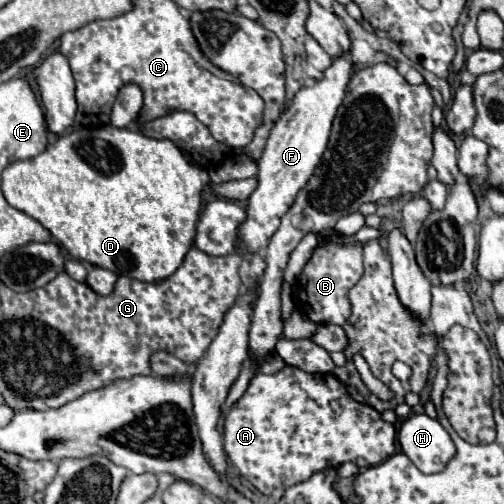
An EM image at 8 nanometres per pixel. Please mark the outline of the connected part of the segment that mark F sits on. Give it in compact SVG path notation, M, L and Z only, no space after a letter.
M344 54L332 62L332 66L324 72L322 80L304 86L294 96L290 108L286 108L286 112L278 118L278 122L270 130L264 154L258 160L258 188L252 192L248 200L246 208L248 218L238 232L238 244L244 244L246 252L258 252L268 244L270 236L280 226L280 218L294 204L298 190L304 188L308 178L314 174L314 168L322 160L322 154L328 146L330 126L338 106L344 100L350 76L352 76L350 54Z

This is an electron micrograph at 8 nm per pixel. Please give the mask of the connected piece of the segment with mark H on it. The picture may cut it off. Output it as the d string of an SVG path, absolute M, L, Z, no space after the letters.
M412 414L402 420L398 428L398 442L402 452L424 474L444 470L448 460L456 454L450 434L438 420L426 414Z

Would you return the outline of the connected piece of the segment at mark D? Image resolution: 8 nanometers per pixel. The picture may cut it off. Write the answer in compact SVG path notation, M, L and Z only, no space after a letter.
M112 126L84 128L84 130L76 130L76 132L64 134L52 146L48 146L42 154L38 154L38 156L34 156L30 160L12 162L2 172L2 192L4 192L6 202L10 206L14 206L16 210L20 210L20 212L32 216L34 220L38 220L44 228L48 228L50 234L54 236L54 240L74 260L84 260L84 262L90 262L90 264L94 264L98 268L106 268L106 270L114 272L116 276L130 276L130 278L136 278L140 282L160 282L160 280L166 280L182 264L186 252L194 244L196 222L198 222L198 214L200 214L200 206L202 206L202 191L209 183L210 177L208 172L200 166L188 162L182 151L172 140L156 140L156 138L148 138L148 136L144 136L144 134L140 134L138 130L132 130L132 128L112 128Z

